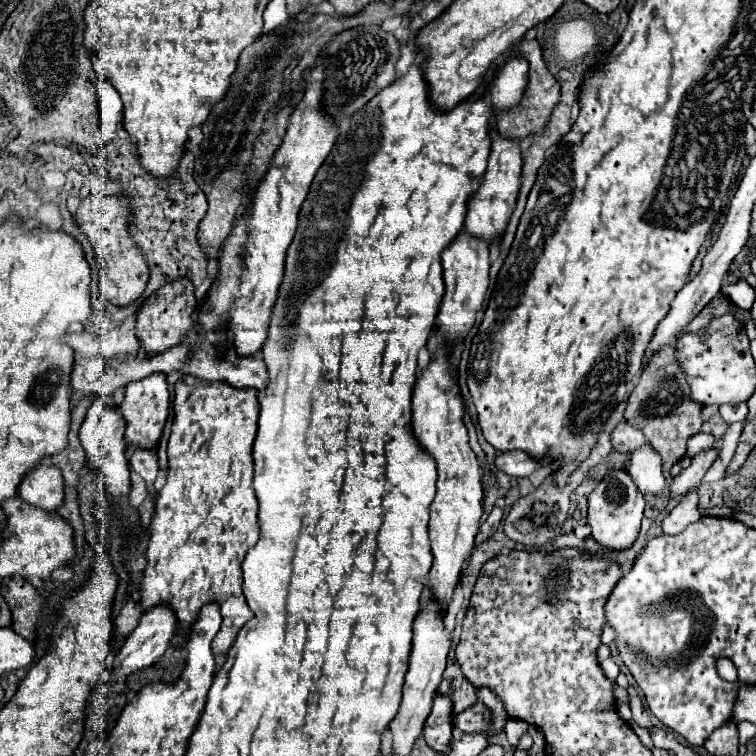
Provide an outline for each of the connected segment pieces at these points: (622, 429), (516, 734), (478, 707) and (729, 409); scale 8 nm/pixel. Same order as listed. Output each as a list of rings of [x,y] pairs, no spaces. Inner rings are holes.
[[[620,422],[620,424],[614,428],[614,432],[612,432],[612,446],[614,446],[616,452],[630,454],[630,452],[634,452],[636,448],[646,446],[646,438],[642,436],[642,432],[638,432],[636,428],[632,428],[630,424]]]
[[[510,718],[510,720],[506,722],[506,726],[504,726],[504,734],[506,734],[506,740],[508,740],[508,744],[512,746],[512,750],[516,750],[516,748],[518,748],[518,742],[520,742],[520,738],[522,738],[522,722]]]
[[[476,702],[454,718],[454,726],[458,726],[464,734],[488,732],[492,728],[492,712],[482,702]]]
[[[722,404],[720,406],[720,416],[728,422],[728,424],[734,424],[734,422],[742,422],[748,414],[748,406],[746,404],[738,404],[738,406],[728,406],[728,404]]]

